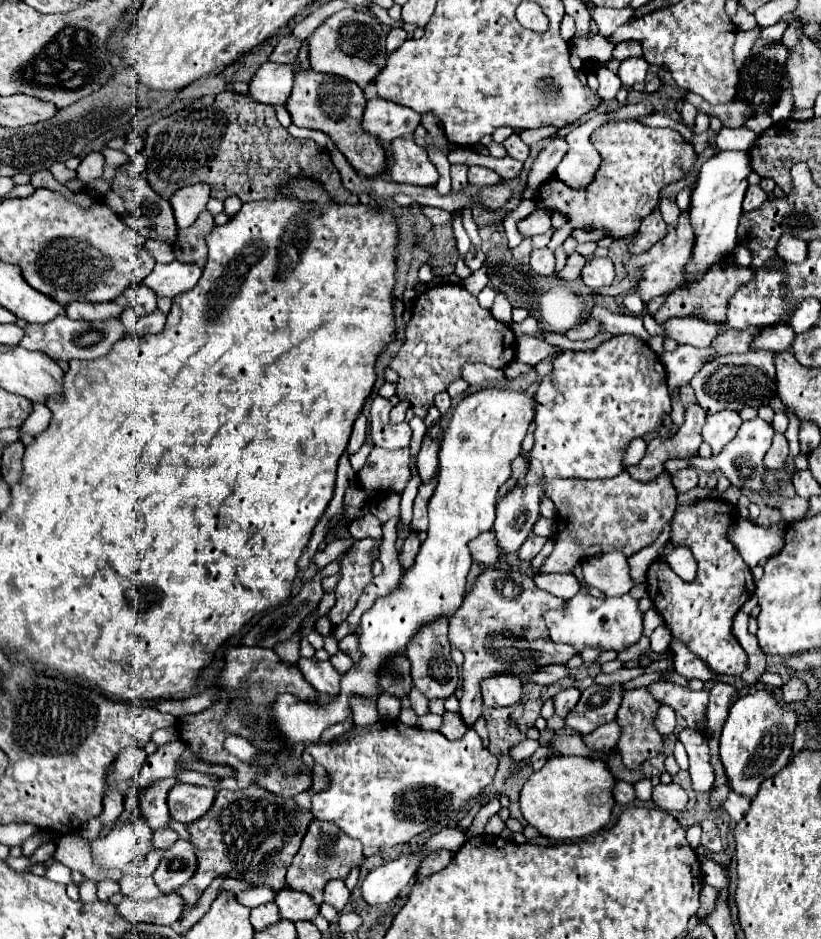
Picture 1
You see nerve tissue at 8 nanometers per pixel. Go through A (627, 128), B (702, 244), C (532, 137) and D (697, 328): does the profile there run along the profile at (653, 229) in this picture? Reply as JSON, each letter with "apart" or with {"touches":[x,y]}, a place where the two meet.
{"A":{"touches":[643,218]},"B":"apart","C":"apart","D":"apart"}

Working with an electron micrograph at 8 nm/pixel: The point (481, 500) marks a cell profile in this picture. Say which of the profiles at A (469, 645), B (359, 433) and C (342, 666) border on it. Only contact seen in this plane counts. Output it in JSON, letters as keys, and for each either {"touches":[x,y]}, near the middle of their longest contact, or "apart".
{"A":{"touches":[460,607]},"B":"apart","C":{"touches":[348,669]}}

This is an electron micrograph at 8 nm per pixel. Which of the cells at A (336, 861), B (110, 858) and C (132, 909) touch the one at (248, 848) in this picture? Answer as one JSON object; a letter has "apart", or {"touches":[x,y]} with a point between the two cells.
{"A":{"touches":[295,852]},"B":"apart","C":{"touches":[183,899]}}

